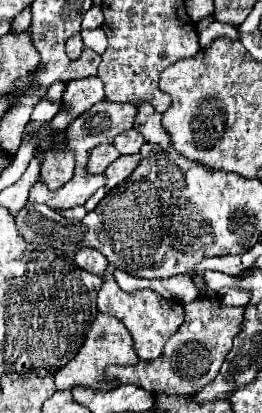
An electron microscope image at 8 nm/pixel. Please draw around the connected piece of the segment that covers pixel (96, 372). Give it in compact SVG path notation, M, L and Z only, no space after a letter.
M98 314L90 332L84 338L84 344L76 352L76 356L54 374L56 388L58 390L72 390L76 384L80 384L80 386L88 386L88 388L94 388L94 390L112 390L114 384L102 380L104 368L110 366L110 364L128 366L128 364L134 364L134 362L138 362L138 356L132 348L130 332L124 328L124 324L118 318L112 318L108 314Z

